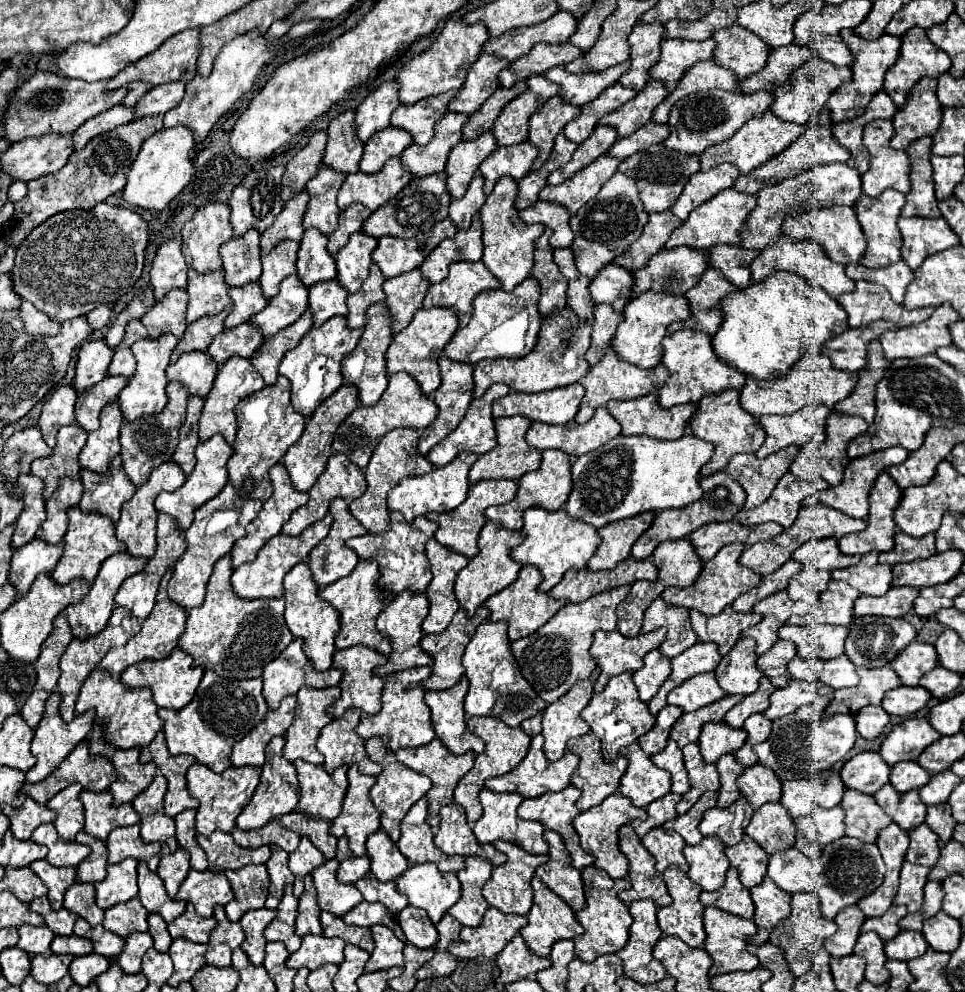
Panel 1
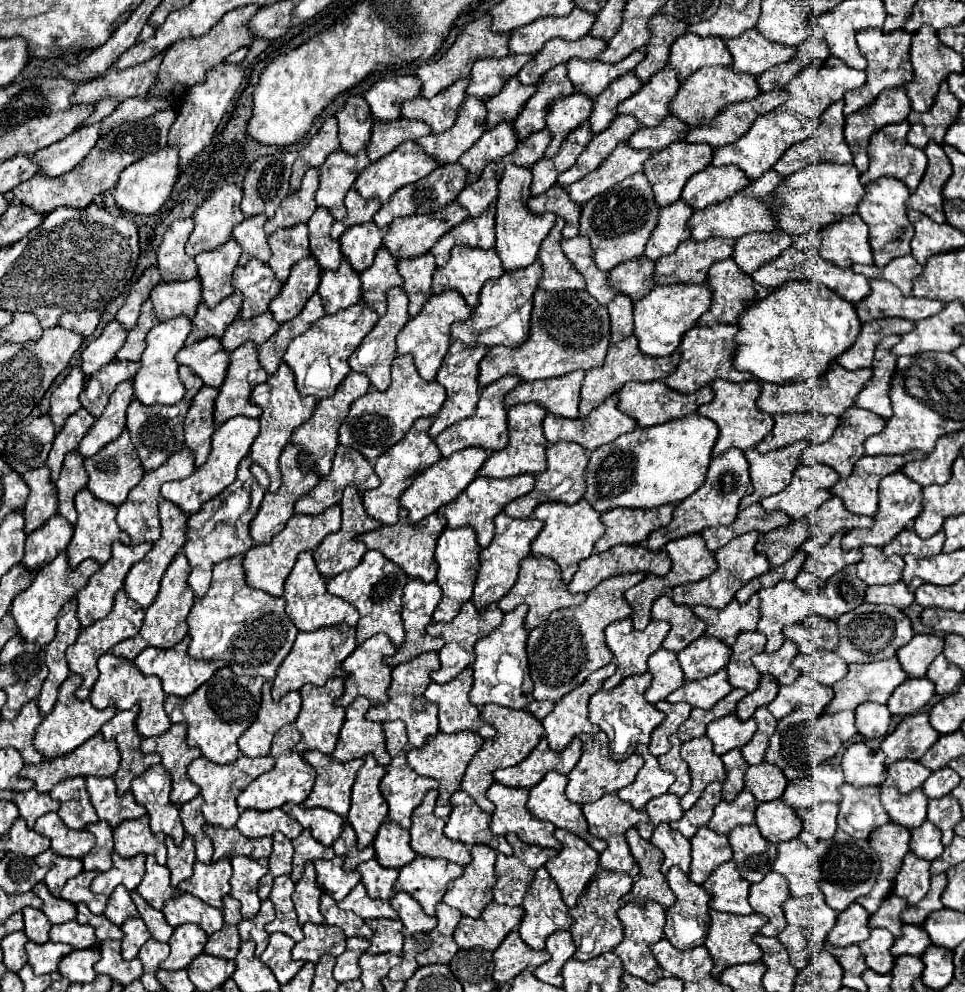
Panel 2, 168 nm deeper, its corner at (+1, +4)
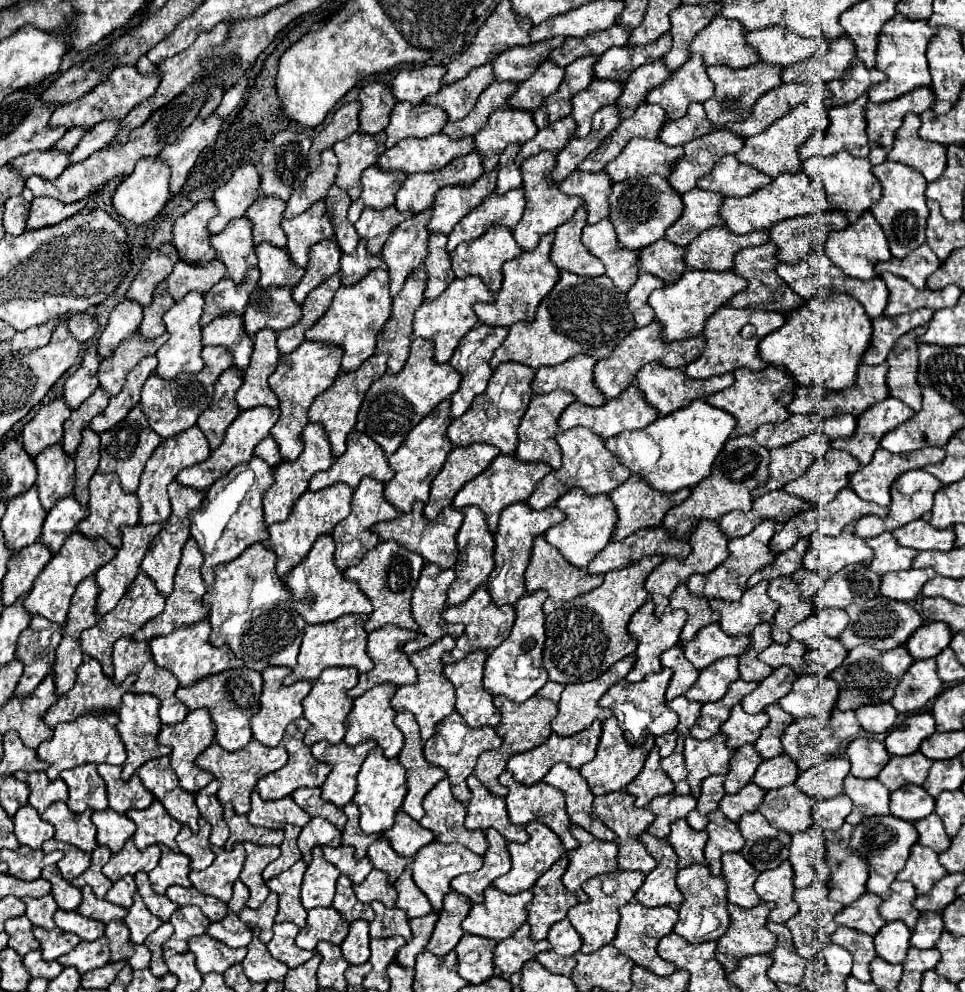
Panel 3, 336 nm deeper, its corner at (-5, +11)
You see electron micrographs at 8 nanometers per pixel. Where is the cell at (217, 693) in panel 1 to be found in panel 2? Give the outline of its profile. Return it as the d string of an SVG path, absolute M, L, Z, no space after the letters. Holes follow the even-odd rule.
M224 666L206 684L202 684L192 696L188 698L168 696L164 702L164 710L170 722L186 724L188 746L200 748L202 756L206 756L210 762L232 764L240 756L236 746L238 736L250 728L250 724L256 720L256 714L260 710L260 700L262 700L260 690L264 682L266 682L264 678L236 676L234 672L230 672L230 668Z

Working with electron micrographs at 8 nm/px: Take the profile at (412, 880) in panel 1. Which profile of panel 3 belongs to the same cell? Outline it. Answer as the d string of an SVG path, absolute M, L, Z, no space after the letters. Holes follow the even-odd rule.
M432 841L428 845L424 845L412 859L412 877L416 881L416 885L422 889L422 893L428 897L430 905L434 911L440 911L444 905L444 897L450 891L450 881L462 873L472 873L478 871L482 867L482 857L472 853L470 849L466 849L464 845L458 843L440 843L440 841Z

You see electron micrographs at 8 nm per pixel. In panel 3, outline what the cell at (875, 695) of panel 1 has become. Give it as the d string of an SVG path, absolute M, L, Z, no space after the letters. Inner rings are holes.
M868 645L854 647L840 665L840 669L836 669L830 675L840 685L840 697L836 707L840 711L848 711L848 709L858 709L860 705L878 705L890 701L894 697L894 691L902 675L910 669L912 663L914 659L906 647L896 647L890 651L878 651Z

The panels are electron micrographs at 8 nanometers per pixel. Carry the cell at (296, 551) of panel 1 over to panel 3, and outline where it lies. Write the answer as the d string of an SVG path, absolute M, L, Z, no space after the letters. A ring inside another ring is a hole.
M336 483L336 485L330 485L326 489L320 489L320 491L306 491L294 503L292 513L288 515L286 521L272 523L268 527L270 539L266 539L264 545L276 553L276 557L280 561L280 577L284 577L294 565L298 565L308 555L308 551L312 549L314 541L320 535L332 533L332 529L336 527L336 523L348 517L352 493L354 493L354 489L348 487L346 483Z

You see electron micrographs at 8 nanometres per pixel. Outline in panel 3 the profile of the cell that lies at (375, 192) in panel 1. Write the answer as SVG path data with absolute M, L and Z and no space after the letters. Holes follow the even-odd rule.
M444 133L426 139L404 139L380 155L382 169L400 169L406 173L438 171L460 155L474 151L474 137L450 139Z

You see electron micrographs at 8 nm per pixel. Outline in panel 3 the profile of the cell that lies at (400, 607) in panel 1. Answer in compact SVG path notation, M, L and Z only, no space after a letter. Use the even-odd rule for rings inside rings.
M428 563L424 569L422 569L422 575L420 575L420 581L414 589L414 595L412 595L412 615L418 623L418 635L414 641L408 641L402 645L402 651L404 653L414 653L414 651L420 651L420 649L426 649L428 645L432 645L434 641L438 641L440 637L444 635L452 635L452 637L460 637L460 633L464 633L464 627L462 625L449 624L442 619L442 611L444 611L444 605L446 605L446 589L450 587L450 583L456 579L456 573L454 569L440 569L432 563Z

